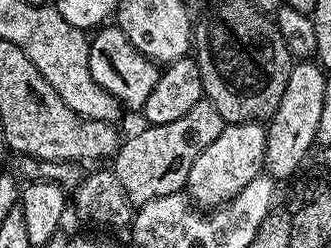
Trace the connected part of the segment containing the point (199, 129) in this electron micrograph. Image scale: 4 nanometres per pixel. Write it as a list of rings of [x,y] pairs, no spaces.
[[[203,98],[188,114],[164,125],[151,124],[143,132],[121,141],[112,157],[112,171],[131,205],[141,206],[153,199],[179,194],[185,189],[192,162],[220,138],[224,122],[209,100]]]

